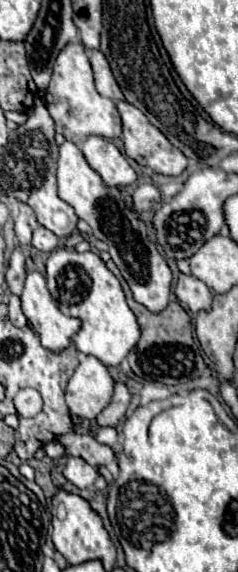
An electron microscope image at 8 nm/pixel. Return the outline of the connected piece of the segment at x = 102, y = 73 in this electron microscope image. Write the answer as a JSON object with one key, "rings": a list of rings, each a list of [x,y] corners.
{"rings":[[[97,49],[97,51],[91,51],[91,67],[93,67],[93,73],[95,73],[95,85],[97,85],[97,91],[103,95],[103,97],[109,97],[113,101],[119,101],[123,99],[123,93],[119,89],[119,85],[115,83],[115,77],[111,75],[111,67],[105,59],[105,55]]]}

